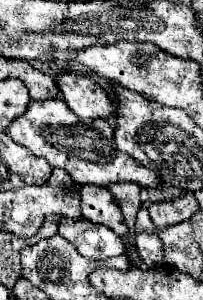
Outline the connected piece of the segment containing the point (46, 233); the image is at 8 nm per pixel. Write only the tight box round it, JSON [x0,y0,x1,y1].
[38,215,60,239]

